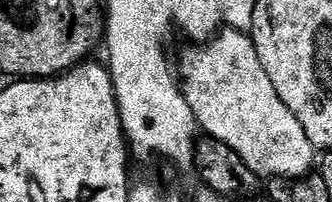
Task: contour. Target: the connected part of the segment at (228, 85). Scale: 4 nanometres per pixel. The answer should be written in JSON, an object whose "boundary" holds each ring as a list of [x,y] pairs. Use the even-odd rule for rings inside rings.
{"boundary":[[[226,28],[204,44],[189,44],[186,47],[181,54],[181,66],[179,62],[181,91],[187,104],[191,104],[191,112],[195,112],[198,127],[208,137],[223,140],[227,148],[235,148],[243,164],[247,164],[247,168],[251,168],[251,172],[255,172],[261,180],[302,178],[314,169],[315,148],[311,140],[307,140],[303,124],[299,124],[291,108],[279,100],[279,92],[275,92],[275,84],[271,84],[271,76],[267,76],[267,68],[263,68],[263,60],[259,60],[259,52],[255,52],[253,39],[246,31]]]}

